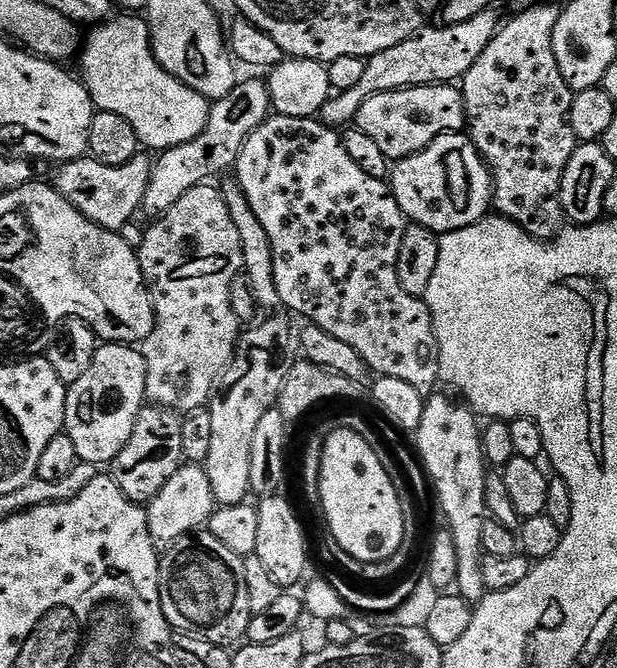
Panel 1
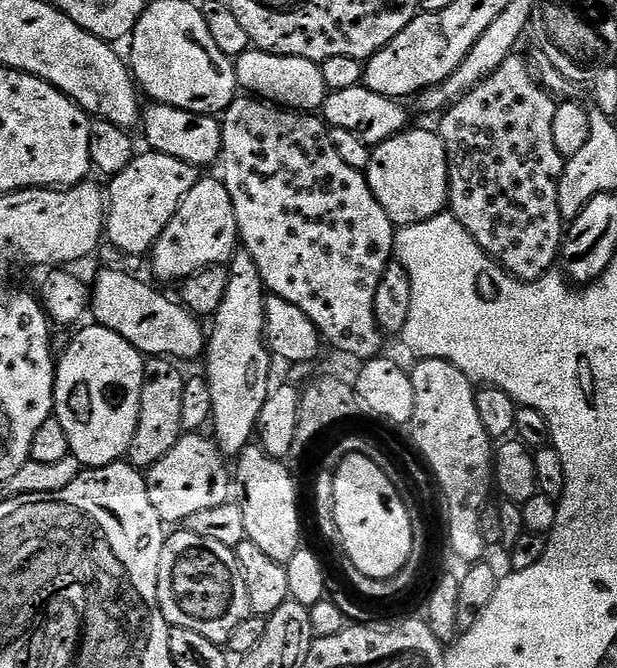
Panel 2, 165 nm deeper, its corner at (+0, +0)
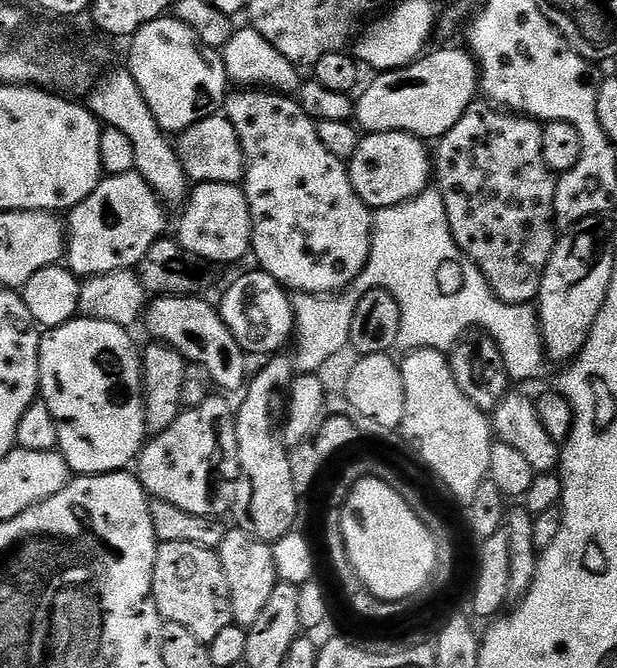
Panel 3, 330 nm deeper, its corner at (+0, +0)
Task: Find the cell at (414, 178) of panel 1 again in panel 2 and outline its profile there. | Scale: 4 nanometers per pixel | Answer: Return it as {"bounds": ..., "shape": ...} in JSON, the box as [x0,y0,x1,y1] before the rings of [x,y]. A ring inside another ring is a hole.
{"bounds":[366,126,449,226],"shape":[[[412,126],[375,145],[366,175],[374,198],[397,226],[426,222],[449,207],[448,151],[435,131]]]}

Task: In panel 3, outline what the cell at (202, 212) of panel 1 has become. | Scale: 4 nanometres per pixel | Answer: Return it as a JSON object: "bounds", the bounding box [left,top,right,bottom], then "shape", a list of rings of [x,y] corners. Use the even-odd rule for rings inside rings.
{"bounds":[178,184,252,264],"shape":[[[196,184],[183,205],[180,216],[178,243],[190,255],[212,264],[232,264],[252,247],[252,219],[250,206],[240,184]],[[204,259],[204,260],[203,260]]]}

